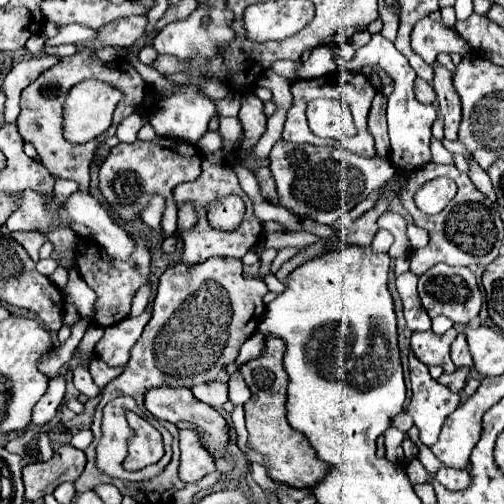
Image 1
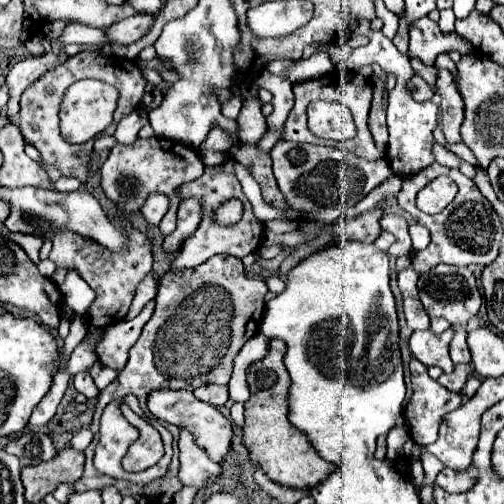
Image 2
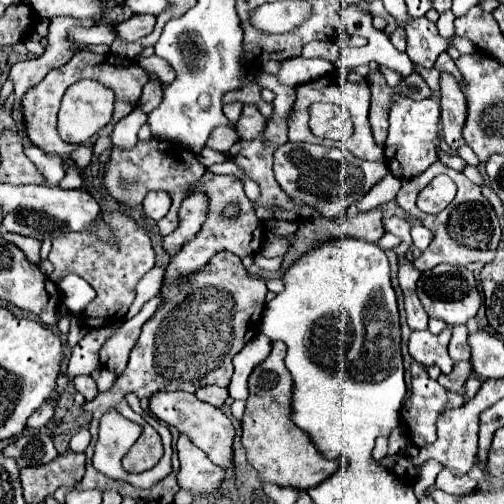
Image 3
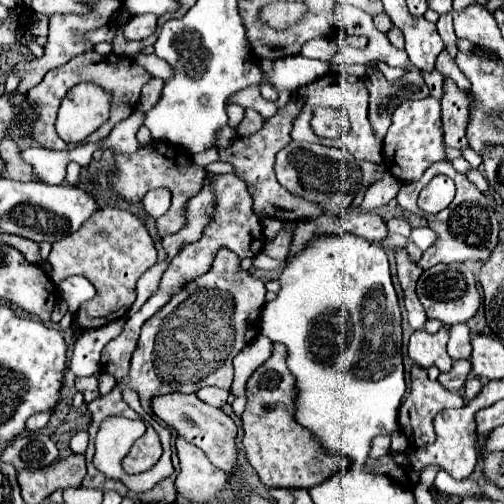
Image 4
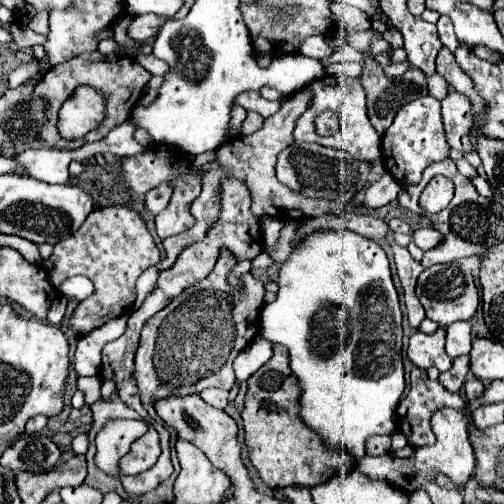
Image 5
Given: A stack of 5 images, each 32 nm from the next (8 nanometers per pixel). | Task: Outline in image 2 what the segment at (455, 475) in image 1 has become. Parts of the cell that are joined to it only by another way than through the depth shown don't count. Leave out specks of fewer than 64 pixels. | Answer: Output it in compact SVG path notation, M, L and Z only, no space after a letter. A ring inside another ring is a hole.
M444 468L438 474L436 482L440 486L444 486L446 490L450 490L450 492L464 492L464 490L472 488L475 484L475 480L468 475L467 471L455 472L454 470L450 470L450 468Z

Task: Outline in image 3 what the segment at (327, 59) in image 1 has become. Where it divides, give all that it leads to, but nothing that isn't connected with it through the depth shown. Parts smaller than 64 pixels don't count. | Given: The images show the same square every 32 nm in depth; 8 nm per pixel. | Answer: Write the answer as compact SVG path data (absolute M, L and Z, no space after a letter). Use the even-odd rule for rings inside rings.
M298 58L298 60L286 60L276 74L280 82L288 86L298 86L310 80L316 80L328 72L334 70L334 64L326 58Z

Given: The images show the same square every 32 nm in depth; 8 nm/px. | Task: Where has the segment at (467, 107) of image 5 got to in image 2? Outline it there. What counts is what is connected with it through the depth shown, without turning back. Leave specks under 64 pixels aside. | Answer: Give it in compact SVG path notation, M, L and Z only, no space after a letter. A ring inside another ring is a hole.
M438 68L438 78L436 78L436 92L440 96L440 112L442 112L442 130L446 136L446 142L460 142L460 124L464 118L464 104L462 96L456 90L454 76Z

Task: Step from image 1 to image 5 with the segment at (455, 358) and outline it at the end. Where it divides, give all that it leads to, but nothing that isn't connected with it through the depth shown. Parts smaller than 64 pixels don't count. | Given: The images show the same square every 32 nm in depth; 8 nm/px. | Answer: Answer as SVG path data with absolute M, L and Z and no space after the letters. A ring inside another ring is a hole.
M460 322L460 324L450 324L446 328L448 336L446 336L446 352L450 358L458 358L458 356L468 356L470 354L470 324L468 322Z

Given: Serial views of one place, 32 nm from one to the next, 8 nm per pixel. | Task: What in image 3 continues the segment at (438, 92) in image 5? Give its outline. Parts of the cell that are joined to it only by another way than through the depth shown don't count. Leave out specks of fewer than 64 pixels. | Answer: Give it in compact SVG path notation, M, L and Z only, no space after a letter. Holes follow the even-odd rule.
M414 64L414 70L426 80L426 84L432 88L434 96L438 96L438 78L440 78L440 72L436 68L422 68L418 64Z

